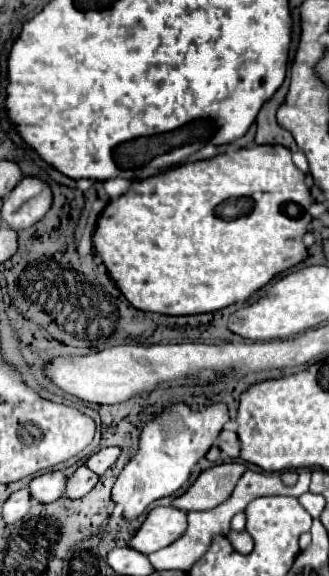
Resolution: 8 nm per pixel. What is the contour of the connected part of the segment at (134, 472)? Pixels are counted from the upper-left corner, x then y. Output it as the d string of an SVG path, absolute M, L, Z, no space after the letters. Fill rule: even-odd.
M173 403L165 407L155 419L147 421L139 435L137 453L123 467L113 485L113 501L123 509L123 515L133 519L141 515L153 501L171 496L185 485L193 465L205 457L227 421L229 409L225 403L213 403L199 411L193 411L183 403ZM169 459L175 459L175 463L169 463Z

